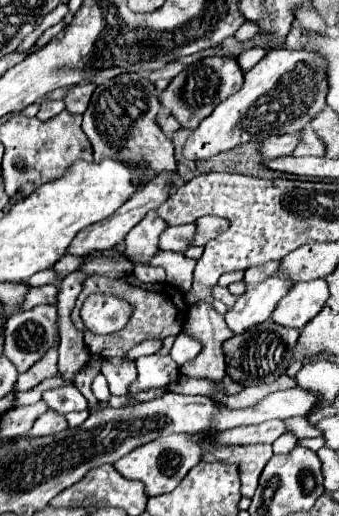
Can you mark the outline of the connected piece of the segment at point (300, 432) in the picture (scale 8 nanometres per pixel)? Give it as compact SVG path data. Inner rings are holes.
M307 416L285 420L288 430L299 439L321 437L322 433L308 421Z

